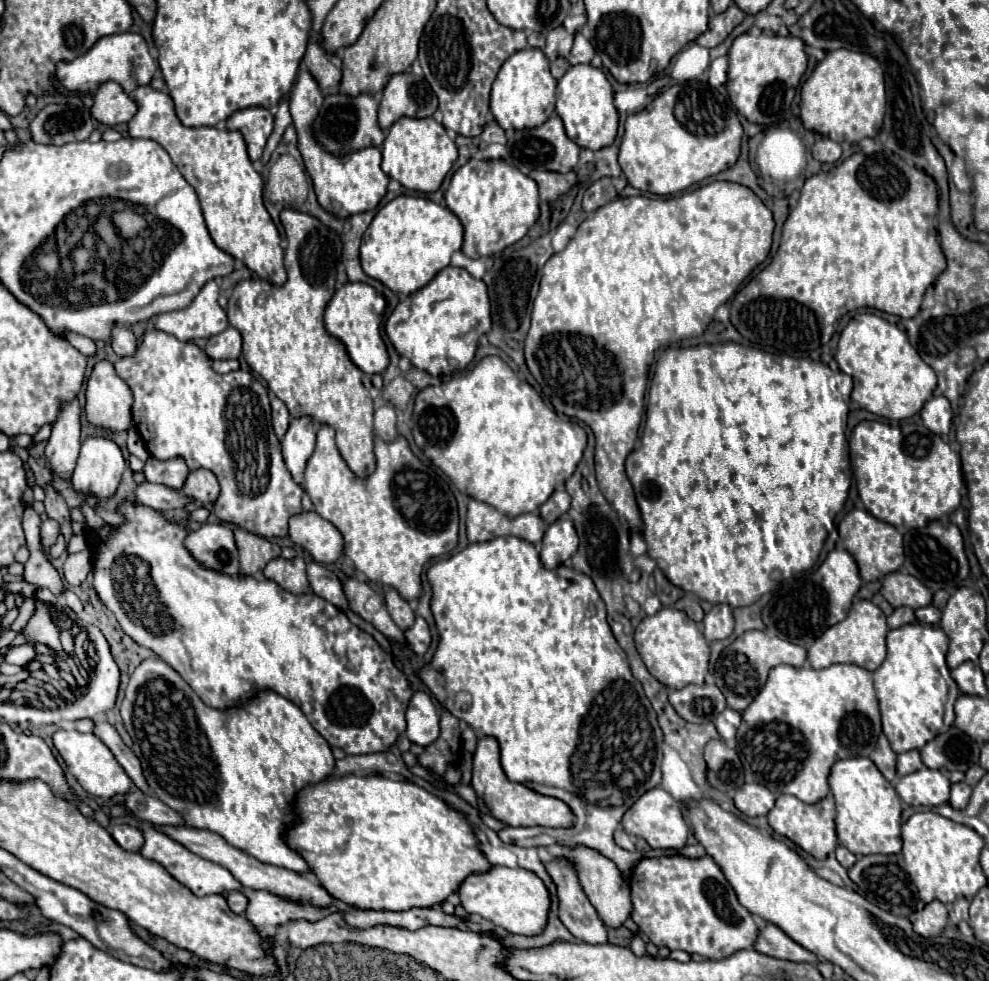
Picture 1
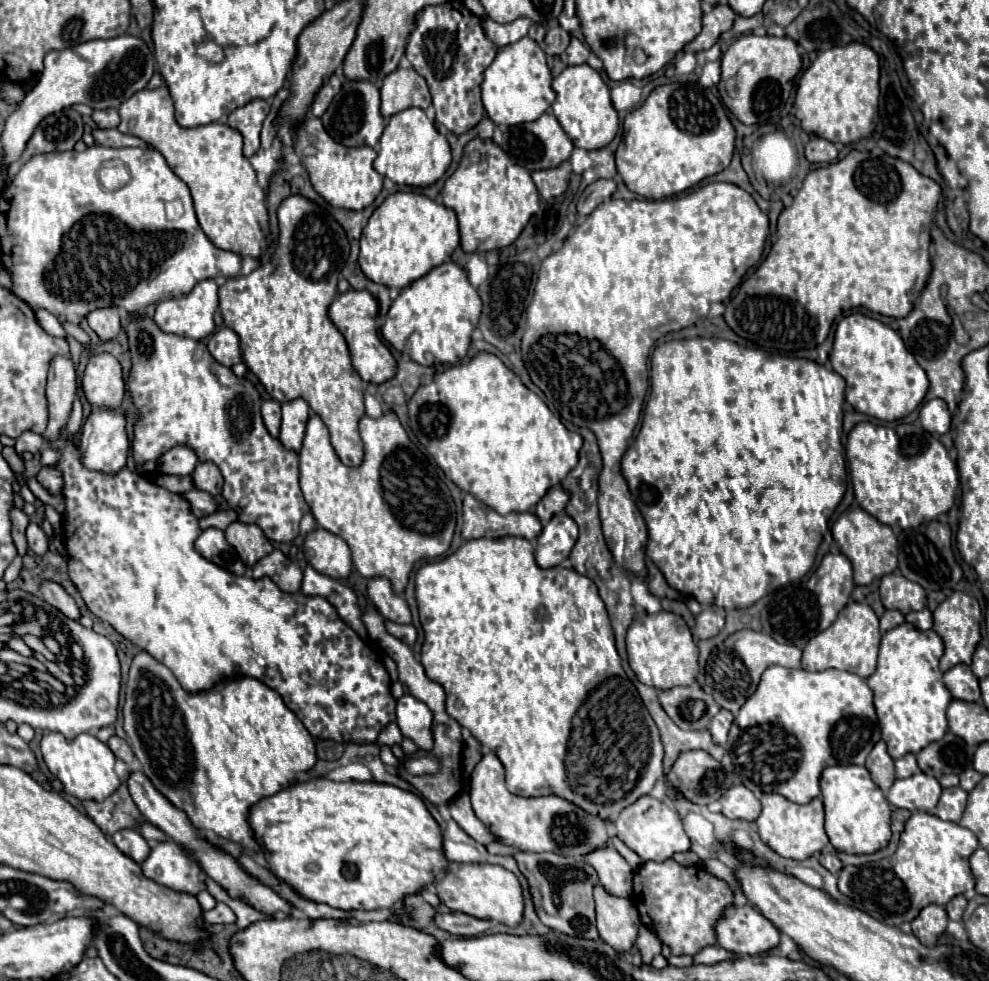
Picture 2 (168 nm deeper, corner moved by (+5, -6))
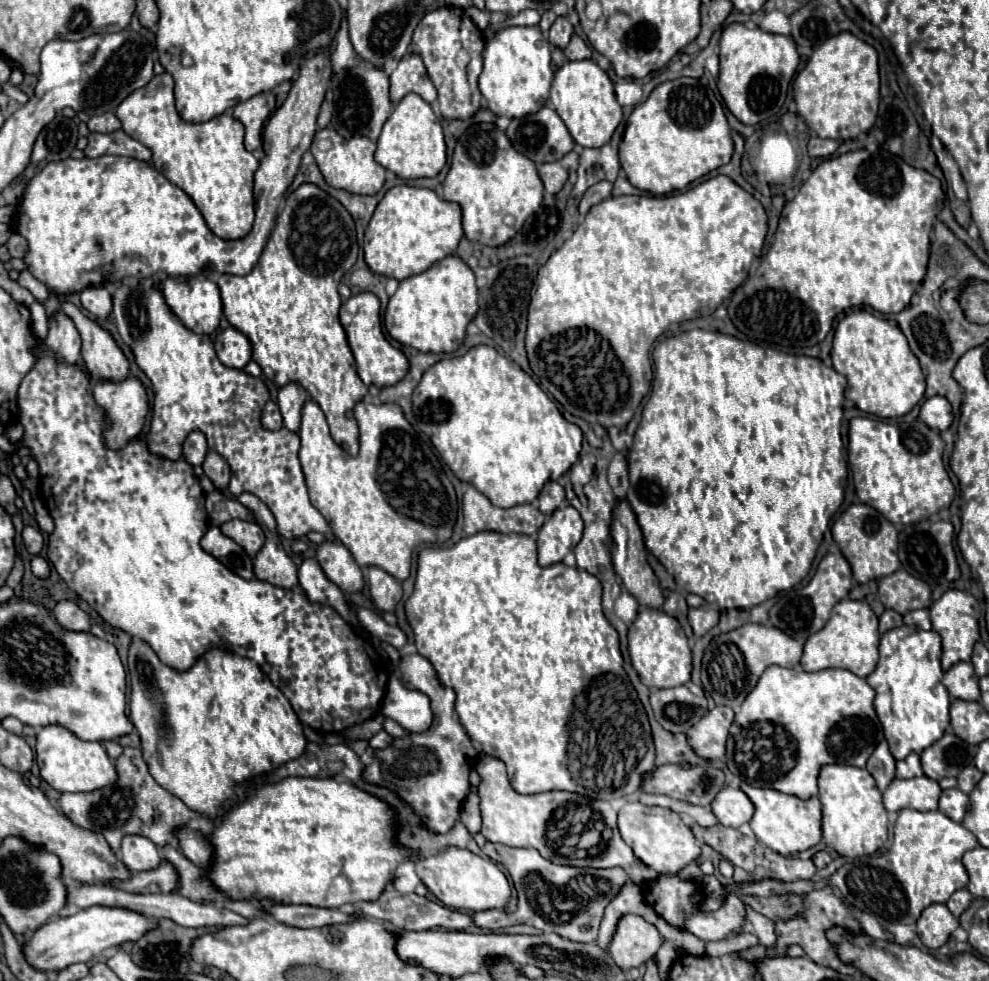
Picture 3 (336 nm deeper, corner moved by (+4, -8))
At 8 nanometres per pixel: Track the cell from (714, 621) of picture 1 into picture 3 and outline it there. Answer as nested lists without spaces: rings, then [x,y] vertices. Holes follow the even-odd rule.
[[[699,606],[699,608],[689,608],[689,624],[695,632],[695,636],[703,636],[709,632],[717,622],[719,622],[719,610],[715,606]]]

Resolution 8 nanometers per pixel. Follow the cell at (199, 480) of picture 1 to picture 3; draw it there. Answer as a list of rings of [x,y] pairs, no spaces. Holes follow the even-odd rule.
[[[213,450],[207,452],[207,458],[205,458],[205,464],[203,464],[203,470],[205,474],[213,480],[213,484],[219,488],[219,490],[225,490],[227,484],[229,484],[229,478],[231,478],[231,472],[229,472],[229,464],[225,462],[225,458]]]

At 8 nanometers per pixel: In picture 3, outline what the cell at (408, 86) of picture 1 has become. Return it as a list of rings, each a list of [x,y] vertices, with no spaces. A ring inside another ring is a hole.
[[[409,54],[407,58],[399,60],[399,66],[391,74],[389,92],[391,92],[393,102],[401,100],[401,96],[405,96],[409,92],[419,94],[427,102],[433,102],[437,98],[437,90],[425,72],[421,56],[417,56],[417,54]]]

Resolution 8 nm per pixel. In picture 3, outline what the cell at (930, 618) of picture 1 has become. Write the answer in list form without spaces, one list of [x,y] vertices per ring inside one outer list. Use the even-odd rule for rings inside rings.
[[[913,610],[913,612],[905,614],[905,624],[913,624],[913,626],[919,626],[923,630],[931,630],[929,612],[927,610]]]

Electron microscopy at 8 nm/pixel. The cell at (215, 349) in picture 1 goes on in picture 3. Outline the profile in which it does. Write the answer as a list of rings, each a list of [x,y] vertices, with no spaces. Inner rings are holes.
[[[227,328],[215,336],[215,352],[225,366],[245,368],[251,360],[253,348],[243,332],[235,328]]]

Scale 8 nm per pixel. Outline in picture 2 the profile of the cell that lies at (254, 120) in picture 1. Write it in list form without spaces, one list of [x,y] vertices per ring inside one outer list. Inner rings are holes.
[[[252,100],[246,106],[228,114],[226,124],[230,128],[238,130],[244,138],[244,156],[246,158],[250,158],[260,148],[260,130],[262,130],[262,122],[266,120],[268,112],[270,112],[268,102]]]

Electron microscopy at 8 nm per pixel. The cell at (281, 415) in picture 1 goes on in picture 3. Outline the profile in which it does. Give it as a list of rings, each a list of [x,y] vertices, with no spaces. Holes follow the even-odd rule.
[[[267,402],[263,408],[263,418],[261,424],[265,430],[281,430],[283,428],[283,418],[279,412],[279,406],[275,402]]]

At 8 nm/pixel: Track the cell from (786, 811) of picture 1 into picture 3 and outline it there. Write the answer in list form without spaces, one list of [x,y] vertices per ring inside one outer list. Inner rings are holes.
[[[741,782],[739,788],[749,796],[755,806],[755,814],[749,820],[749,826],[757,840],[761,840],[761,844],[765,844],[767,848],[775,850],[781,856],[789,856],[813,848],[821,840],[821,802],[817,796],[801,800],[773,788],[755,788],[747,782]]]

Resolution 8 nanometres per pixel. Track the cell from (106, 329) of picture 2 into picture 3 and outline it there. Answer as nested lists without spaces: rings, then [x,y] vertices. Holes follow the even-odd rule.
[[[89,286],[89,288],[83,288],[79,292],[81,296],[81,304],[83,308],[87,308],[93,316],[99,316],[99,318],[105,318],[111,314],[111,308],[113,308],[113,300],[111,300],[111,294],[107,292],[107,288],[97,288],[97,286]]]

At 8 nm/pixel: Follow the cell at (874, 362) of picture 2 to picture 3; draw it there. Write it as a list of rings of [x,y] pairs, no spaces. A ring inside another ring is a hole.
[[[865,310],[843,316],[834,333],[831,360],[833,368],[847,378],[845,398],[855,402],[863,412],[879,418],[899,418],[911,412],[911,408],[923,398],[925,376],[905,340],[905,334],[897,326],[891,326],[887,320]]]

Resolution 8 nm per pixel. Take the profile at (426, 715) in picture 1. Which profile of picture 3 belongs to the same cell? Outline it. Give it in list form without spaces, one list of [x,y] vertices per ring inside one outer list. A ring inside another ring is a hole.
[[[395,674],[381,700],[381,714],[393,718],[407,732],[425,732],[433,720],[431,700],[423,692],[407,688]]]

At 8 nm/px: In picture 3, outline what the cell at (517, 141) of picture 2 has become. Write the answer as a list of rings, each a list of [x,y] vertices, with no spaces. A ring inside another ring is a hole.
[[[543,106],[535,114],[513,118],[505,132],[513,146],[535,164],[555,162],[575,146],[567,126],[549,106]]]

